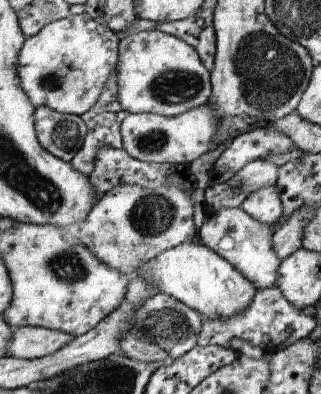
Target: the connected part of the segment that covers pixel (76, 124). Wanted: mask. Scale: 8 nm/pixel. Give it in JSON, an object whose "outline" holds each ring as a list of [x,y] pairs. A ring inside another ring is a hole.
{"outline":[[[50,106],[36,111],[38,137],[48,152],[71,163],[84,146],[89,128],[80,115],[61,113]]]}

